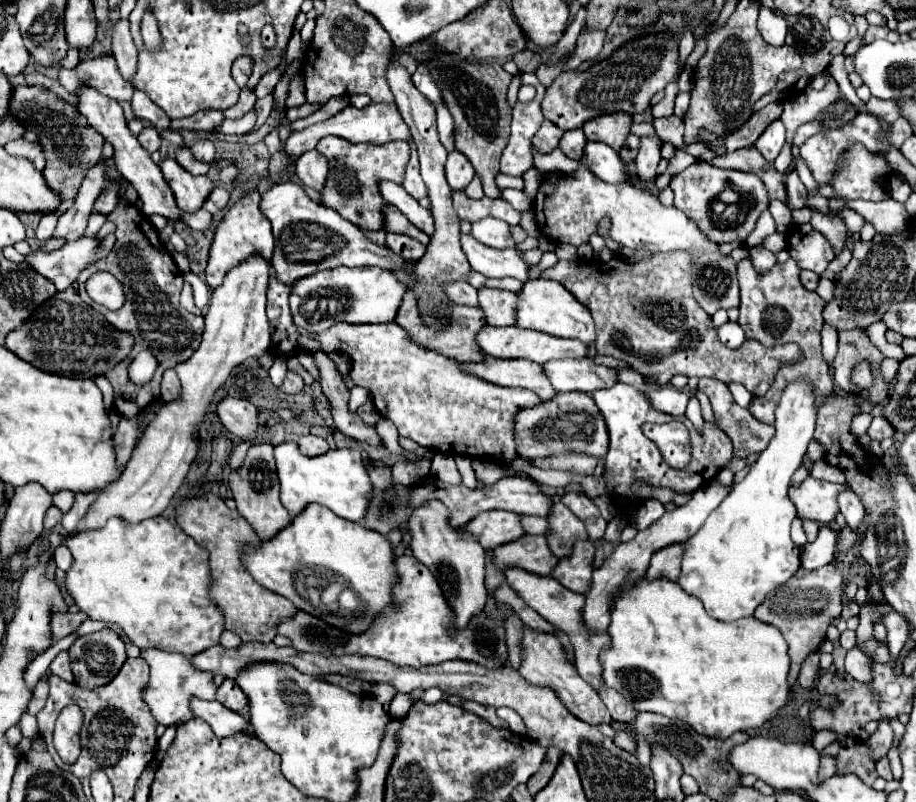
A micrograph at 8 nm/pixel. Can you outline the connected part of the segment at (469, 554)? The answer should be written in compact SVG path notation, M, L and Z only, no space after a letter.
M431 500L421 506L417 506L407 522L407 532L411 536L409 548L413 556L423 562L435 578L439 578L439 586L443 588L445 598L449 598L451 608L457 614L455 626L465 628L475 612L479 612L485 606L487 592L485 592L485 550L475 542L475 536L461 530L453 528L449 524L449 510L445 508L443 502Z

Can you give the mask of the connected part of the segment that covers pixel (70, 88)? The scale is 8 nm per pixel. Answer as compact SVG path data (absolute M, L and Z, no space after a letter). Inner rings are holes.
M113 56L81 60L73 70L59 68L59 82L71 94L77 94L79 86L91 86L117 102L131 100L133 96L133 86L119 74Z

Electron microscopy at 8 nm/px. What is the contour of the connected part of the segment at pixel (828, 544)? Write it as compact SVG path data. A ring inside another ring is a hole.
M823 526L818 532L817 540L806 543L801 552L801 566L819 568L833 562L833 550L835 550L837 534L831 526Z

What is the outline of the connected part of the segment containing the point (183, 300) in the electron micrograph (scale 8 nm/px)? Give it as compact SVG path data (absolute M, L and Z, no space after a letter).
M187 282L183 285L181 291L180 304L183 308L192 314L202 315L202 312L200 312L200 310L197 309L195 305L192 286Z

